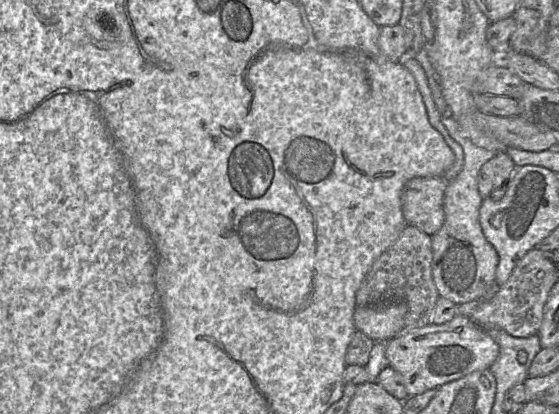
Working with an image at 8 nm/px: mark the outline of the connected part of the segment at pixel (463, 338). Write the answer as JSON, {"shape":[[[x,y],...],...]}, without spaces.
{"shape":[[[456,315],[441,325],[431,323],[400,332],[386,342],[385,355],[389,366],[402,375],[408,396],[414,397],[472,372],[489,369],[499,355],[499,346],[469,317]]]}

